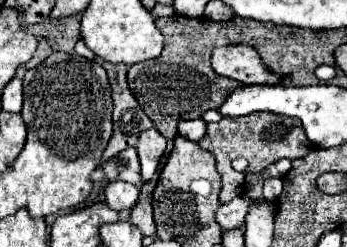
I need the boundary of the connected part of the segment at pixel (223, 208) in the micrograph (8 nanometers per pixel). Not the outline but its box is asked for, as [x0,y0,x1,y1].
[216,197,248,231]

